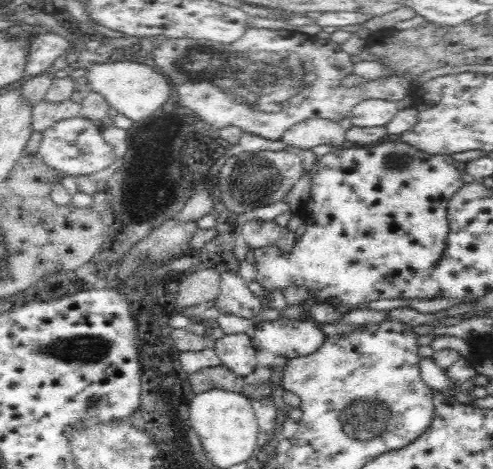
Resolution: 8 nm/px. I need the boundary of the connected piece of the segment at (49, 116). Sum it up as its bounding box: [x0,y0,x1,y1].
[31,99,81,132]

